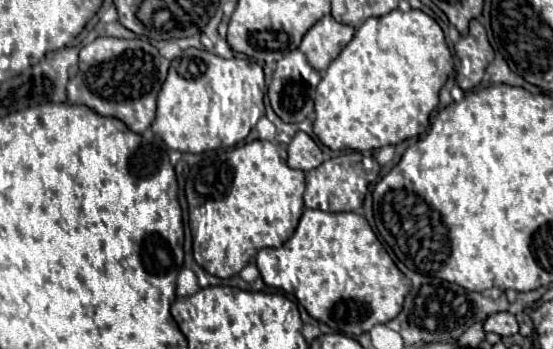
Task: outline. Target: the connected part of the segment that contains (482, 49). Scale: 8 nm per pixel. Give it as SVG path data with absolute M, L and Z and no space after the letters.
M470 22L470 34L460 38L454 44L454 52L460 58L460 70L456 74L456 84L468 92L470 88L478 86L486 66L494 60L494 50L488 42L486 30L480 22Z

